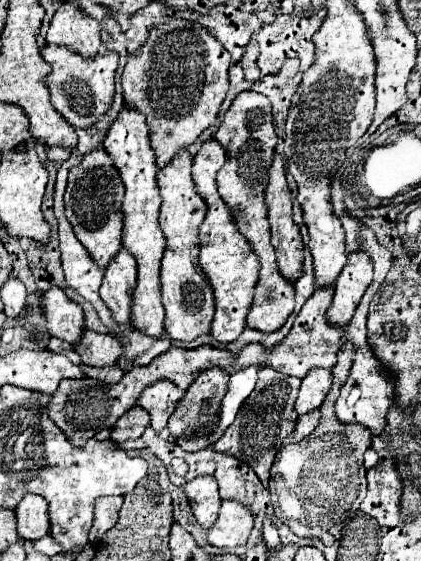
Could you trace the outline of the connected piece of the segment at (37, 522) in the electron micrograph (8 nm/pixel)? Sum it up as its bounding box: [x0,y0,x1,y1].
[17,494,49,540]

